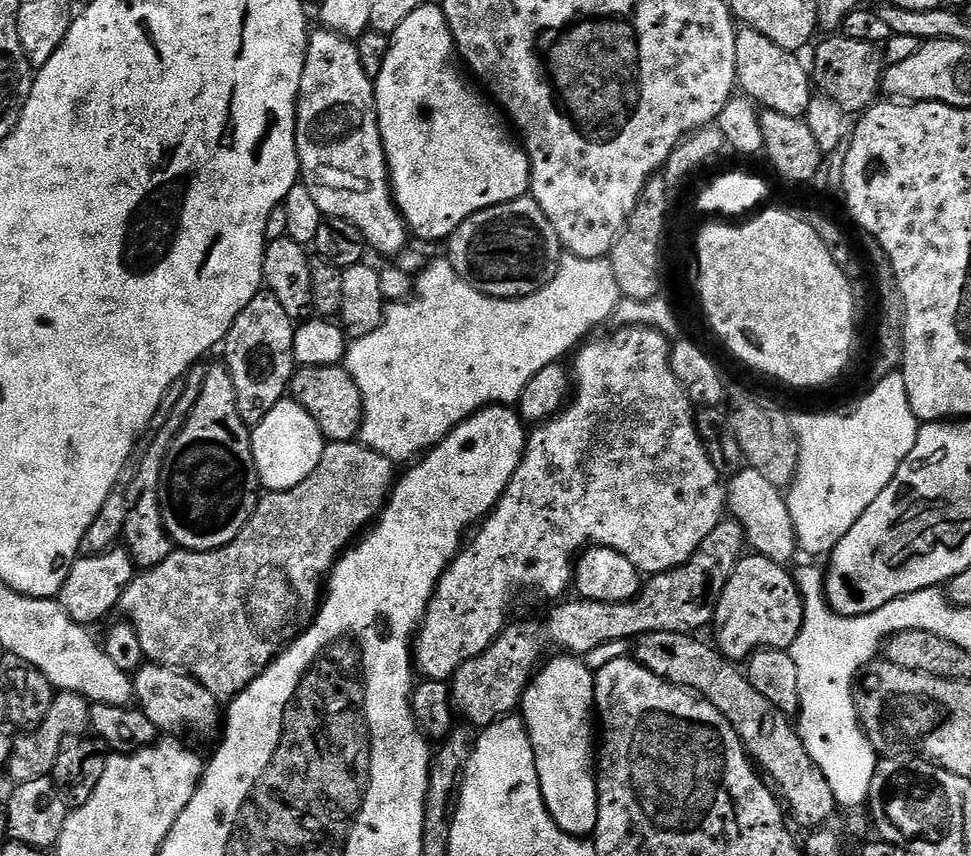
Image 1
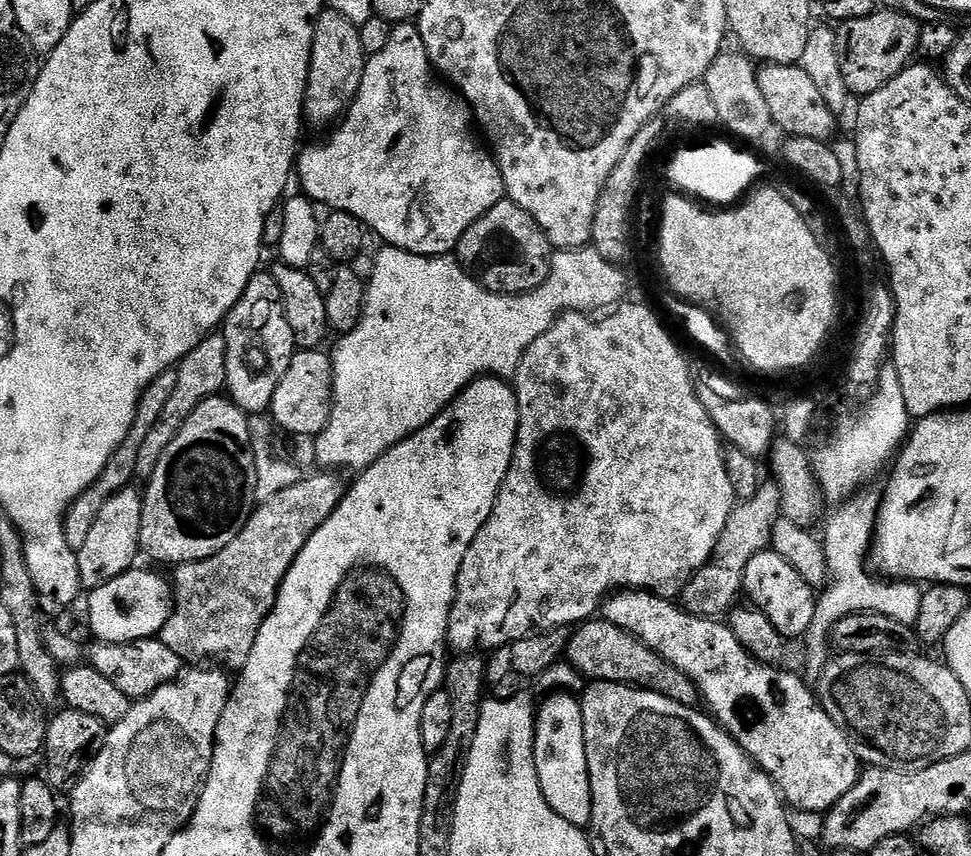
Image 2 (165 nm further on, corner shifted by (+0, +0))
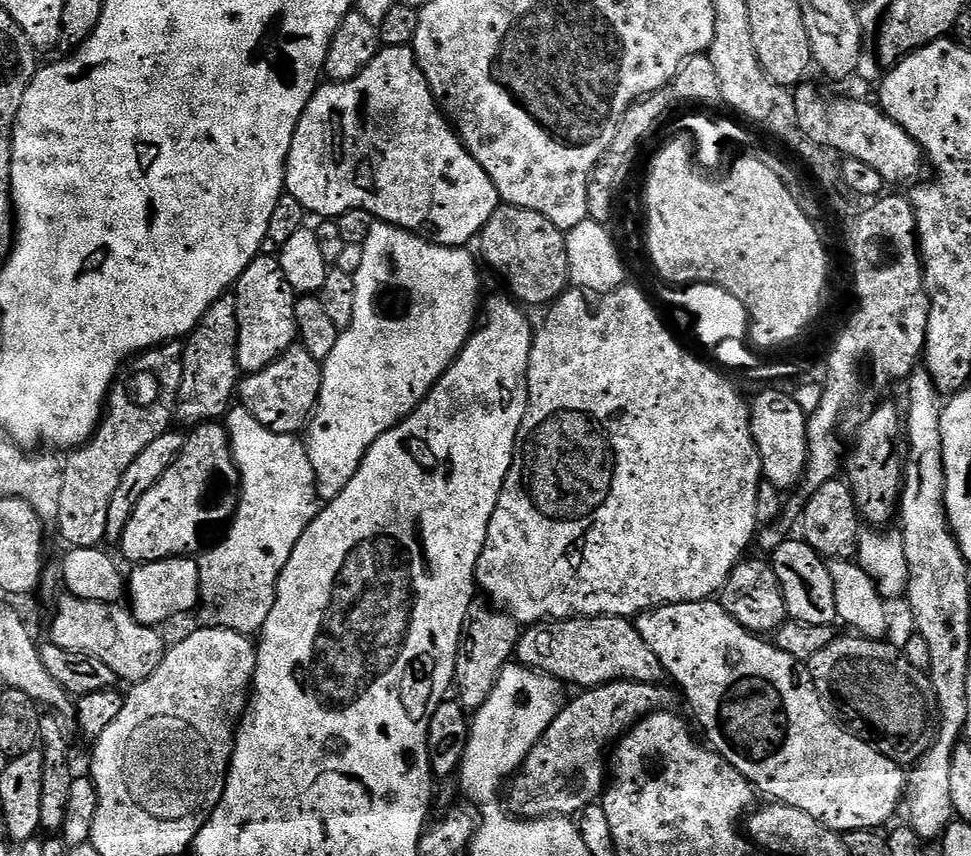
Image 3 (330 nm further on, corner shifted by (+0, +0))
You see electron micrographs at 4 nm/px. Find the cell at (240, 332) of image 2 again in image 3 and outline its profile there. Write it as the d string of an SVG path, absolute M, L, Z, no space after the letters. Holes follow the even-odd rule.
M261 254L246 266L246 270L234 285L236 297L236 313L238 314L238 366L241 373L261 372L270 362L274 362L285 350L297 343L298 335L295 324L295 304L297 293L286 283L286 274L282 274L282 266L275 255Z

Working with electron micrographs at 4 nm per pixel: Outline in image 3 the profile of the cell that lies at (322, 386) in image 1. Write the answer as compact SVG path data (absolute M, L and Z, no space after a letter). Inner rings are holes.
M300 342L288 348L261 372L247 373L238 384L238 404L262 426L278 434L300 434L312 419L316 399L322 386L322 364L308 353Z

